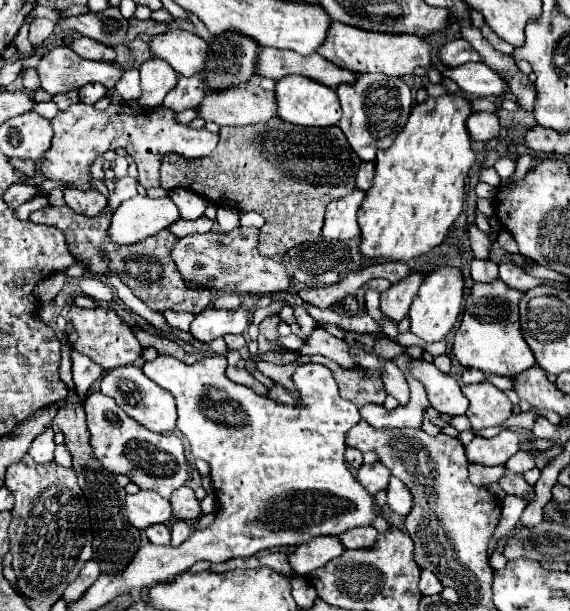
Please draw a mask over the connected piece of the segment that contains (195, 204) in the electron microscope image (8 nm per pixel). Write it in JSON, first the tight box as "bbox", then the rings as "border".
{"bbox":[171,190,207,220],"border":[[[175,190],[171,194],[171,200],[177,204],[181,218],[185,218],[185,220],[199,218],[207,208],[207,202],[201,200],[201,196],[197,196],[195,192],[189,192],[189,190]]]}

